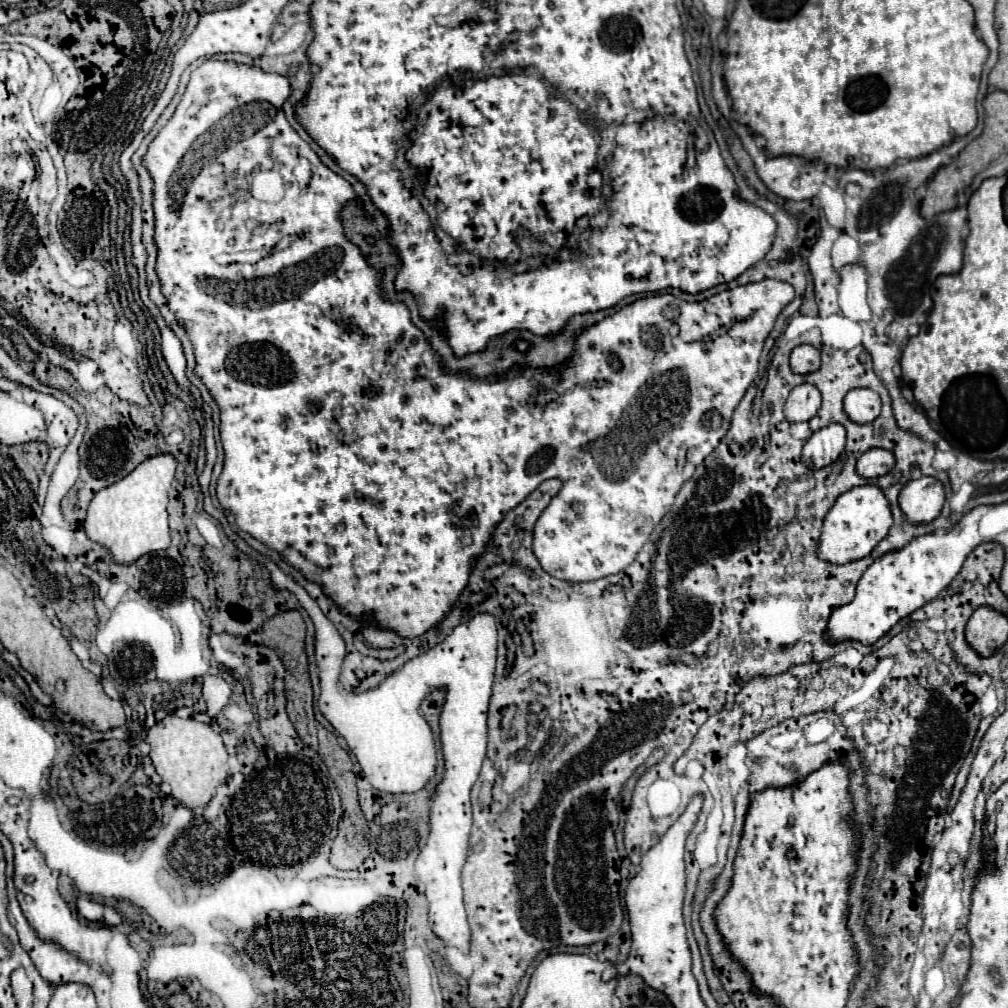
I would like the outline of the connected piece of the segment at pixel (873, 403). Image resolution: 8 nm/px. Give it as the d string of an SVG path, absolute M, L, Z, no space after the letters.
M855 388L845 396L845 414L857 422L873 422L881 414L881 398L869 388Z

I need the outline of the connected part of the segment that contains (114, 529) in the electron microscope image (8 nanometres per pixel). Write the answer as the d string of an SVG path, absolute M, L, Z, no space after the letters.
M157 454L141 462L129 476L99 490L85 518L85 534L107 546L117 562L135 562L143 554L167 550L171 544L167 524L167 492L175 478L177 460L173 454Z

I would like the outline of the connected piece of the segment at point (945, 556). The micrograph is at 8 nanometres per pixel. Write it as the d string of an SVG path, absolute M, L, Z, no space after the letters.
M977 506L967 512L961 522L949 532L933 532L913 538L905 548L893 550L875 558L865 570L857 584L857 596L847 606L837 608L827 626L827 640L859 640L865 646L877 642L885 632L889 632L901 618L909 616L913 610L921 608L929 600L949 586L949 582L961 570L969 552L979 546L979 520L985 514L985 506Z

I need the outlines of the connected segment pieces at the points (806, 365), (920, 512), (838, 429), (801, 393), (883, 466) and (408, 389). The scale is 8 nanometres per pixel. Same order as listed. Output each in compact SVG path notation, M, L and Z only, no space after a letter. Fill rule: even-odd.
M801 344L791 352L791 370L797 374L811 374L821 366L821 354L815 346Z
M921 476L909 480L899 496L901 510L905 512L907 520L913 524L925 524L939 516L945 504L945 488L933 476Z
M829 424L817 430L803 446L801 462L807 468L819 470L835 462L845 448L845 428L841 424Z
M803 382L795 386L785 402L785 418L789 422L807 422L817 414L821 406L821 392L817 386Z
M871 448L859 456L857 472L865 478L877 478L887 474L893 468L893 464L895 464L893 452L885 448Z
M209 60L191 74L181 104L177 106L167 126L151 142L147 156L143 158L155 182L153 208L155 244L159 246L157 276L163 286L161 290L169 302L169 308L175 312L175 318L187 330L193 342L197 360L195 374L203 380L221 408L219 430L224 464L217 482L217 498L221 506L235 514L235 520L243 532L251 534L265 546L277 550L279 554L285 554L287 548L295 550L301 558L295 560L293 566L299 568L307 580L321 584L321 588L325 588L325 596L329 596L329 600L333 600L339 608L345 608L349 616L373 616L381 628L397 632L397 636L421 636L421 632L427 632L433 628L433 624L441 624L441 620L445 620L449 608L453 608L459 594L465 590L465 584L469 584L469 572L473 572L473 564L477 564L477 558L485 554L489 540L493 540L493 528L497 528L505 514L521 504L547 478L559 478L563 482L563 490L547 506L547 512L541 514L533 532L532 550L535 550L543 570L559 580L569 582L589 582L623 572L635 560L653 528L661 522L673 504L681 484L693 476L695 468L705 460L705 456L717 448L719 438L727 434L735 406L741 402L745 390L757 376L757 362L765 338L769 336L779 312L795 298L793 286L767 278L755 284L719 292L703 302L681 302L671 294L663 294L643 298L621 308L613 316L607 316L603 322L581 332L571 366L563 372L563 382L553 382L549 372L533 372L533 376L543 380L543 400L547 400L543 414L535 416L529 412L529 408L523 408L517 400L507 396L511 374L505 380L487 382L461 374L447 374L441 364L425 368L421 358L427 348L423 332L411 324L409 310L403 304L381 298L377 270L373 270L365 262L359 248L347 242L343 236L339 222L341 204L355 200L357 196L351 184L331 172L311 150L311 146L301 140L301 136L289 126L281 110L281 104L289 98L289 94L291 86L285 76L269 74L247 64ZM239 158L257 166L237 166ZM248 218L258 221L255 232L249 230ZM469 516L475 516L477 526L469 526L465 530L463 520Z

